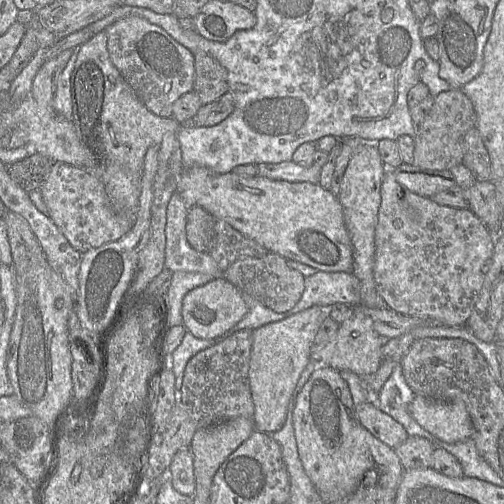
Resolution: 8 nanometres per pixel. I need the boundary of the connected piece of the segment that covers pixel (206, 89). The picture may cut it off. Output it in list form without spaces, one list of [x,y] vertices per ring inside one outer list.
[[[206,53],[194,54],[194,58],[194,92],[199,96],[202,105],[206,105],[228,92],[227,71]]]

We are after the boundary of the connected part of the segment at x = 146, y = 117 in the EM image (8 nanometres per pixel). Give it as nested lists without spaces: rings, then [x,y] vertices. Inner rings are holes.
[[[102,31],[77,49],[71,77],[72,121],[80,142],[89,150],[89,167],[85,170],[103,184],[112,210],[134,221],[145,154],[151,146],[160,146],[166,133],[177,133],[180,124],[173,118],[159,117],[147,109],[113,65],[107,42],[107,34]]]

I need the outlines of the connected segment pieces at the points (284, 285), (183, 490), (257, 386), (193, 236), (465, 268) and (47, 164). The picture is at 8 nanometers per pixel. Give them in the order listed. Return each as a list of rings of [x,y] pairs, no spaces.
[[[270,252],[263,257],[245,257],[235,261],[223,271],[223,279],[278,313],[291,310],[301,299],[305,288],[305,277],[289,267],[284,257]]]
[[[190,448],[179,450],[165,474],[166,480],[170,480],[172,486],[181,494],[193,496],[196,482],[194,473],[194,457]]]
[[[312,306],[284,320],[253,330],[249,382],[255,407],[253,422],[256,431],[273,433],[284,426],[292,395],[311,360],[311,345],[328,316],[328,307]]]
[[[200,206],[189,209],[186,237],[197,252],[209,252],[214,244],[215,218]]]
[[[387,168],[375,229],[374,280],[386,307],[435,324],[464,326],[490,267],[495,237],[468,208],[437,204],[400,185]]]
[[[34,154],[7,165],[11,178],[26,192],[39,191],[55,161],[46,155]]]

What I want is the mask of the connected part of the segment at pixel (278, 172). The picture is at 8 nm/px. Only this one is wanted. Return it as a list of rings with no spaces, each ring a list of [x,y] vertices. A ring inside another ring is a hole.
[[[293,161],[280,163],[262,163],[258,166],[257,176],[271,180],[284,180],[288,182],[310,182],[318,184],[321,169],[313,163],[311,166],[304,167]]]

